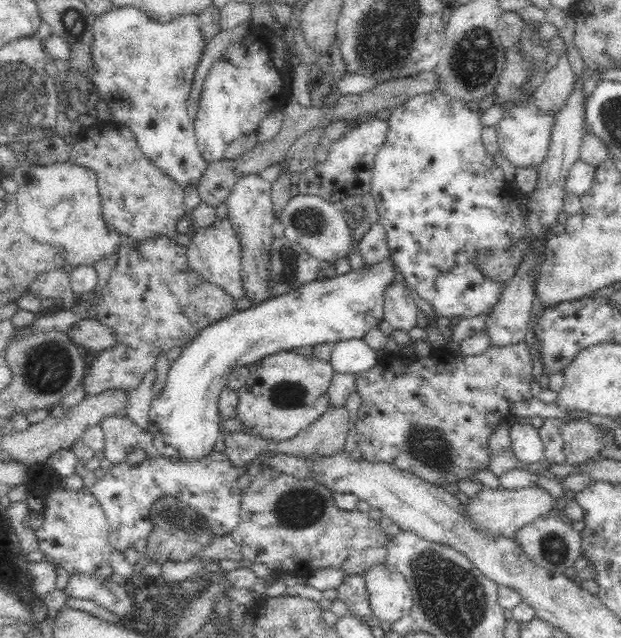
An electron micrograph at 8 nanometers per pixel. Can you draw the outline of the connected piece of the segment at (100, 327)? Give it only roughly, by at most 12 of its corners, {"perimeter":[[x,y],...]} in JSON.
{"perimeter":[[81,319],[63,333],[78,346],[101,351],[115,344],[111,329]]}

